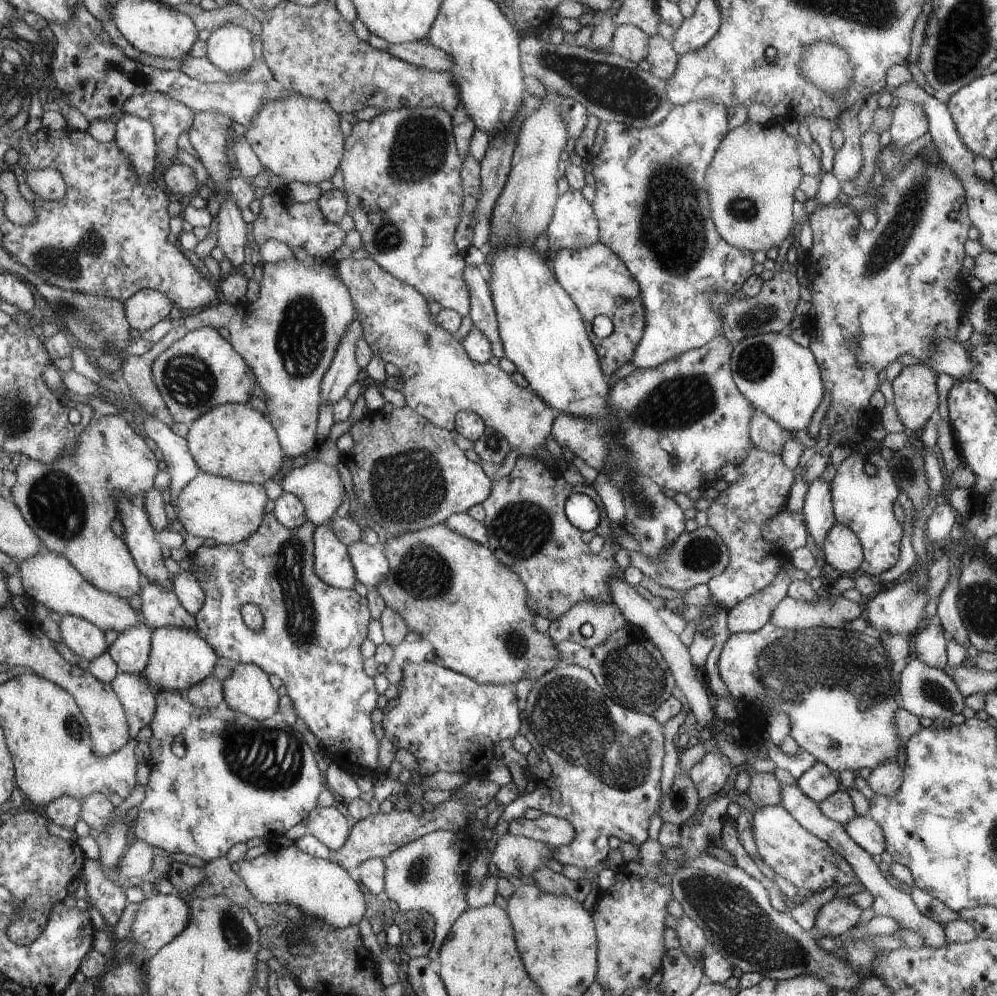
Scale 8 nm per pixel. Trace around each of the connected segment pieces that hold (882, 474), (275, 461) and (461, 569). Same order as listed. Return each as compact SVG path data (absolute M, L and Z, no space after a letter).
M853 450L852 454L838 466L836 476L830 482L830 494L836 523L851 527L862 543L864 560L859 570L878 579L882 572L894 567L900 556L902 524L894 516L894 502L901 490L896 486L889 460L878 452L869 456L878 470L876 476L868 476L863 471L862 464L866 459L860 456L859 450Z
M226 403L209 410L189 425L188 450L205 473L234 482L264 484L280 472L284 454L279 433L268 417L248 404Z
M441 522L430 528L418 530L418 532L408 532L408 534L404 534L404 536L396 536L396 538L392 538L392 540L386 542L383 550L389 562L390 574L386 576L386 580L380 582L377 590L384 599L385 606L394 608L394 612L398 610L400 616L404 618L404 622L408 624L411 630L416 632L416 634L420 634L420 636L426 638L426 640L432 644L433 651L436 656L442 660L444 667L467 675L468 678L473 678L479 683L506 686L523 681L524 678L526 678L526 680L537 681L540 676L561 665L559 649L555 646L555 642L546 636L546 632L540 634L540 632L534 628L534 624L532 624L532 618L534 618L534 616L530 614L528 590L527 587L524 586L523 580L511 567L507 567L504 563L500 562L500 559L496 558L494 551L490 550L487 545L472 542L472 540L464 538L464 536L454 532L454 530L450 530L444 522Z

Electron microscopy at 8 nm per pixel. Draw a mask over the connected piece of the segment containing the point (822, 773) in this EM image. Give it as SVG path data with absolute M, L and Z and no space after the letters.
M816 762L814 766L810 766L797 779L797 787L808 798L812 798L817 803L826 800L830 794L834 794L837 790L840 790L838 775L822 762Z

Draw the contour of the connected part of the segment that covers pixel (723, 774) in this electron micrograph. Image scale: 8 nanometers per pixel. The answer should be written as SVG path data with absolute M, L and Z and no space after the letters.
M706 753L699 764L688 772L699 798L708 798L720 792L728 784L731 768L730 760L724 754Z

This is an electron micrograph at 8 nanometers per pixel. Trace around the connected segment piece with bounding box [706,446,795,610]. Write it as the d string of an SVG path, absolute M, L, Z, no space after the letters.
M755 446L742 458L742 464L737 469L740 478L736 482L731 481L726 490L719 492L720 494L711 501L707 510L707 525L726 542L726 546L729 547L730 562L728 568L722 574L708 580L706 586L714 602L726 610L734 608L738 602L746 600L748 596L772 584L780 568L786 566L784 562L791 554L782 548L778 550L774 544L766 542L762 538L762 529L770 518L784 511L788 492L794 484L794 471L786 468L786 464L782 462L782 455L762 452Z

